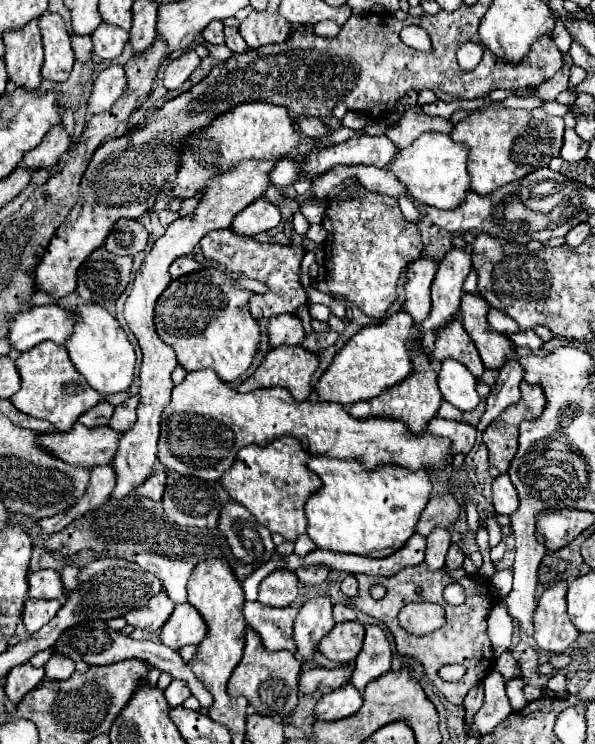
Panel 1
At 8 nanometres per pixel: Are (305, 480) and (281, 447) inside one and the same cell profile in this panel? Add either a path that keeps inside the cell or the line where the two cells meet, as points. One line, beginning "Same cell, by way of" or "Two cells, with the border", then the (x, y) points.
Same cell, by way of (294, 461)

